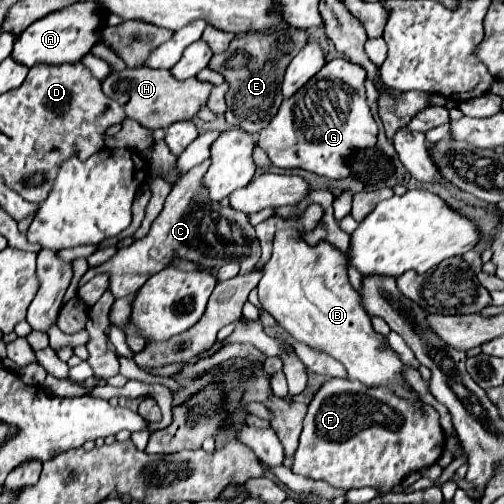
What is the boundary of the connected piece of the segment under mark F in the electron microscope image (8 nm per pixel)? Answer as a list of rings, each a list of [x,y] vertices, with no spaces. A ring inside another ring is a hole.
[[[332,378],[320,386],[320,390],[308,404],[292,472],[314,480],[324,480],[330,486],[342,490],[372,486],[380,492],[380,496],[390,494],[392,488],[402,484],[408,474],[436,464],[444,452],[446,436],[438,422],[438,412],[432,406],[428,406],[426,410],[428,412],[422,414],[412,402],[394,396],[388,388],[368,388],[346,378]]]

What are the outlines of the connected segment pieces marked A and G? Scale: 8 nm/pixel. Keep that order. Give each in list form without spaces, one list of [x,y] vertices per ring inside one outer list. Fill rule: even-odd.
[[[92,2],[74,4],[72,8],[64,8],[58,12],[52,12],[34,24],[26,28],[14,42],[12,58],[18,64],[26,64],[32,68],[34,64],[74,64],[80,62],[84,54],[90,52],[90,48],[98,42],[100,30],[104,26],[104,10]]]
[[[334,58],[292,98],[284,100],[272,122],[258,134],[258,146],[278,168],[304,168],[338,180],[350,174],[344,158],[354,148],[376,146],[378,124],[366,102],[366,72],[346,58]]]

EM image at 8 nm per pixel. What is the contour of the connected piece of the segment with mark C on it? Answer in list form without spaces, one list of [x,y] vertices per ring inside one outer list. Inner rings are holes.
[[[202,162],[188,170],[180,182],[172,188],[172,192],[166,198],[166,204],[158,218],[152,222],[150,232],[132,242],[128,248],[118,248],[118,252],[104,264],[96,268],[88,268],[88,272],[82,276],[78,288],[92,280],[96,274],[106,272],[112,282],[112,294],[114,298],[122,298],[128,294],[134,294],[148,276],[164,270],[172,256],[178,254],[186,260],[198,262],[202,266],[224,266],[228,262],[240,262],[242,274],[254,272],[256,264],[260,260],[260,242],[256,240],[254,226],[250,224],[250,218],[244,214],[222,214],[222,206],[218,202],[210,202],[206,192],[202,190],[202,176],[208,170],[208,164]]]

